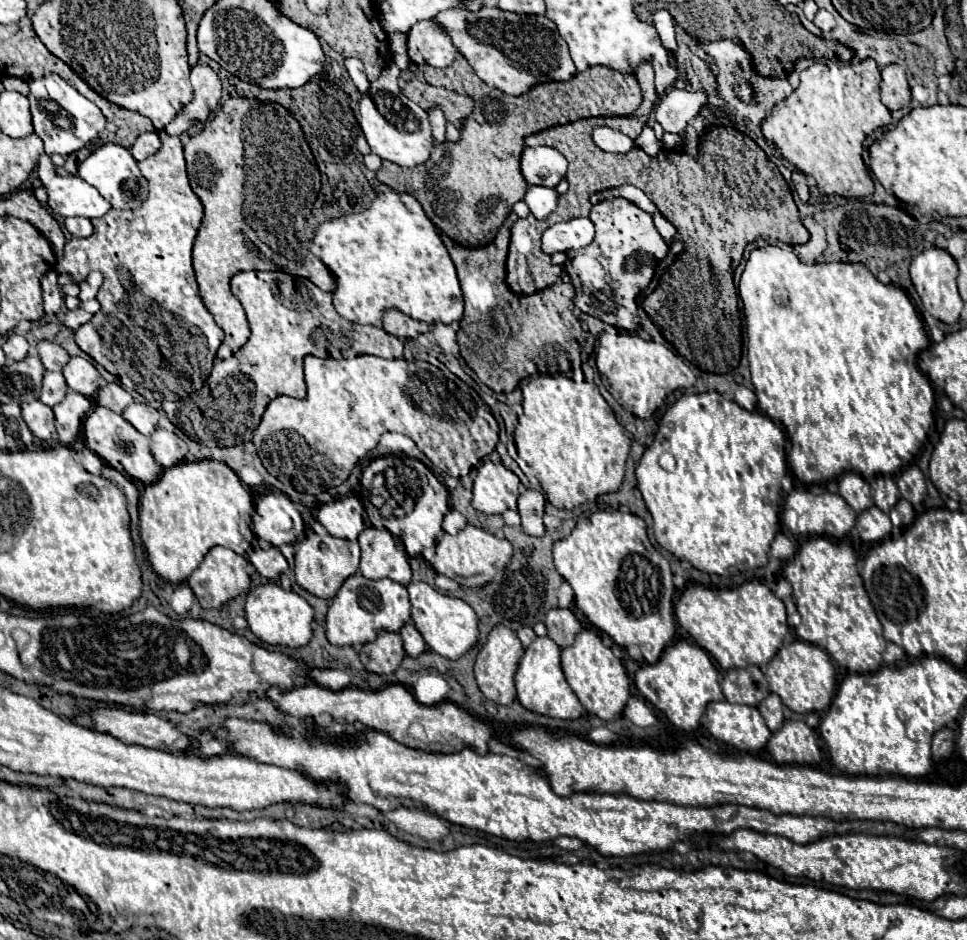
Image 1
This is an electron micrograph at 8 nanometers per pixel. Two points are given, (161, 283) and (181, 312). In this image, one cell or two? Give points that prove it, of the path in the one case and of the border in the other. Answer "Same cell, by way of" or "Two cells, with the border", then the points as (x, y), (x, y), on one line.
Same cell, by way of (173, 287)

